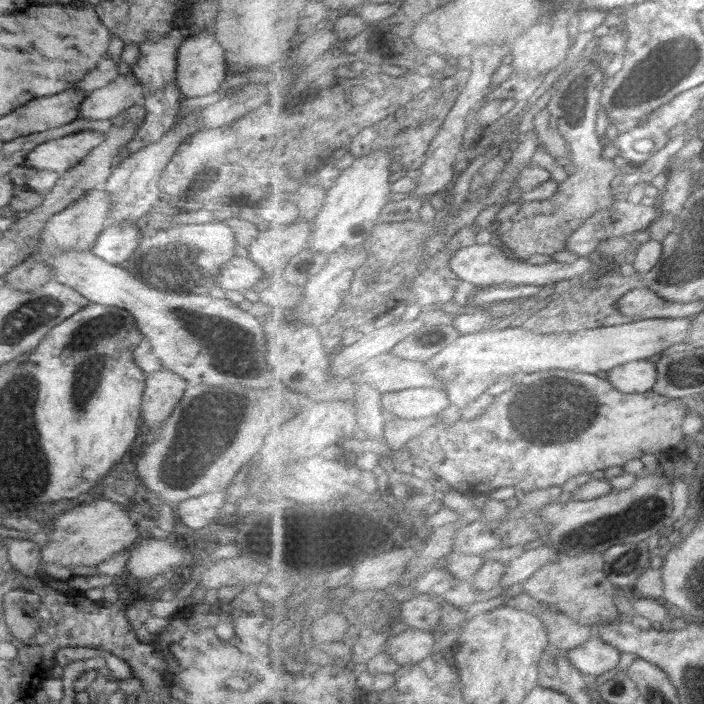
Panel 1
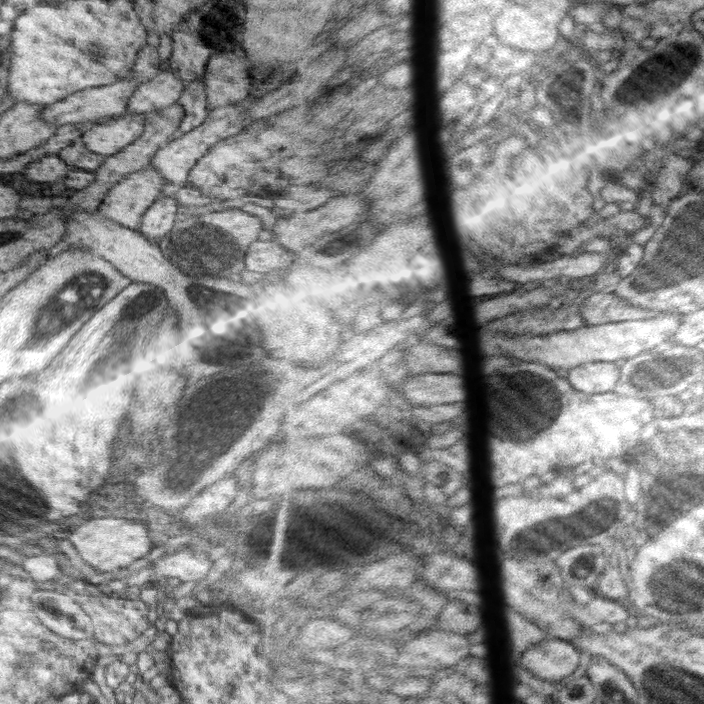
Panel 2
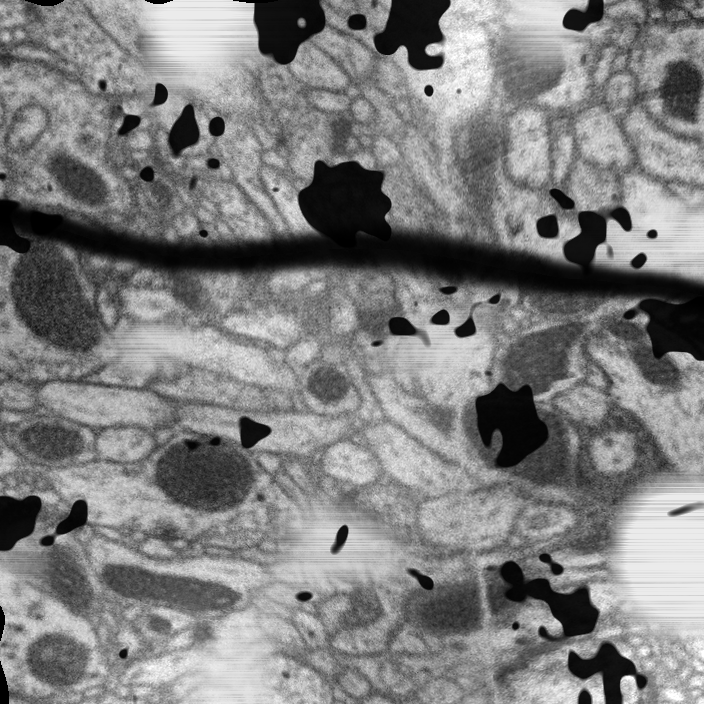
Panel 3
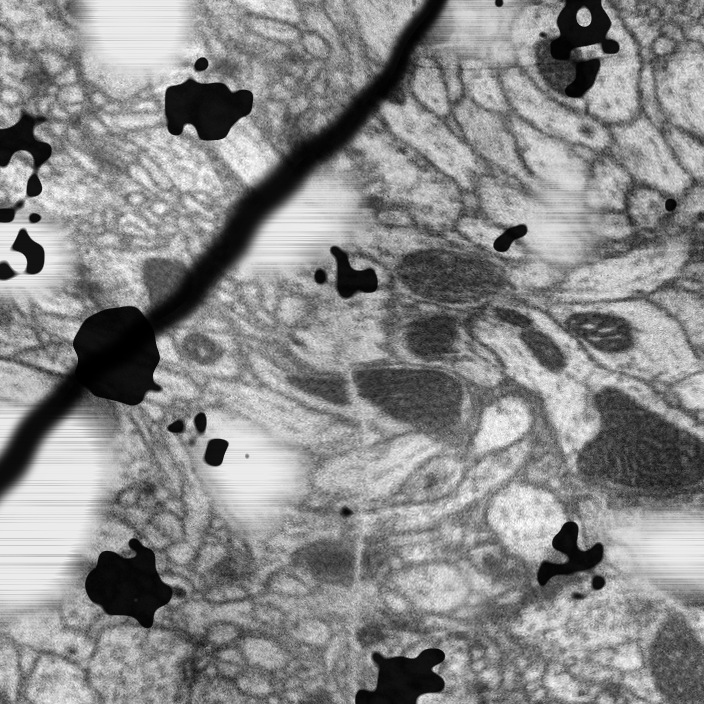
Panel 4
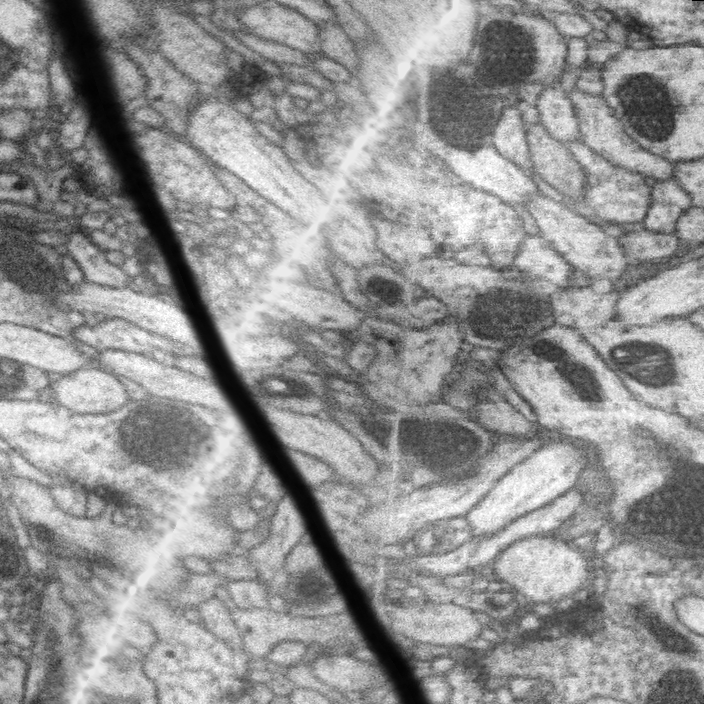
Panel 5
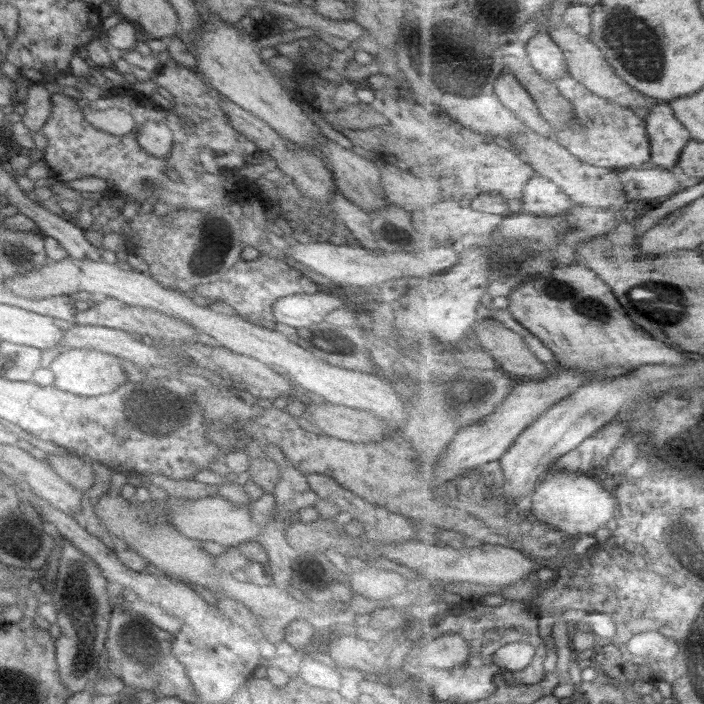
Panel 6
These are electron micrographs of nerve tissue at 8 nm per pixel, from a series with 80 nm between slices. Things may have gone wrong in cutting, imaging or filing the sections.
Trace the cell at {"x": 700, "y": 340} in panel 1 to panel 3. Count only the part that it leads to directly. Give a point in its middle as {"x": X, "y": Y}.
{"x": 13, "y": 395}

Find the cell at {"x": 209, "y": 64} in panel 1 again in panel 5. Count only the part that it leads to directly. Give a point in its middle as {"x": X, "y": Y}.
{"x": 510, "y": 133}

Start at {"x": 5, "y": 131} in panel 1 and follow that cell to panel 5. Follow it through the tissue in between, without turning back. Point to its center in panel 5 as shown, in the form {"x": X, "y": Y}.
{"x": 600, "y": 127}

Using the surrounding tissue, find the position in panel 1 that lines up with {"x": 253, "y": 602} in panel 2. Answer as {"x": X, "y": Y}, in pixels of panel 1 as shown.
{"x": 261, "y": 596}

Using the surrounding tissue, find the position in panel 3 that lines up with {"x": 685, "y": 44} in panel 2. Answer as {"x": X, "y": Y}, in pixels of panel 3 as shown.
{"x": 54, "y": 147}

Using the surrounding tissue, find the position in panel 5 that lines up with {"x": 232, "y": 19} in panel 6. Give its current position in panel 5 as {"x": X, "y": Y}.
{"x": 215, "y": 73}

